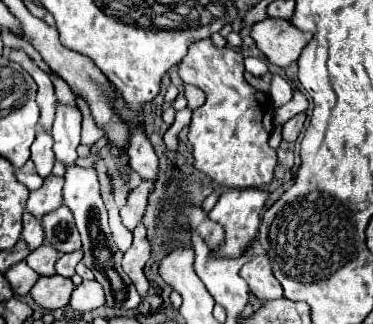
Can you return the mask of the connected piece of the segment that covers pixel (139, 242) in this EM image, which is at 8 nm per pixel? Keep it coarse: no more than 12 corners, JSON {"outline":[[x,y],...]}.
{"outline":[[145,226],[133,230],[133,246],[123,256],[123,270],[141,296],[149,290],[143,266],[151,248]]}

